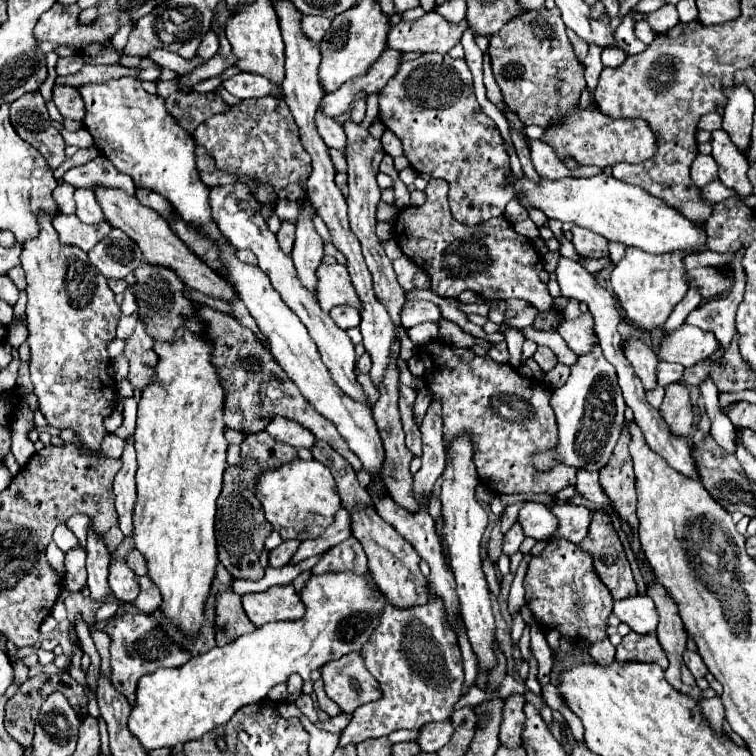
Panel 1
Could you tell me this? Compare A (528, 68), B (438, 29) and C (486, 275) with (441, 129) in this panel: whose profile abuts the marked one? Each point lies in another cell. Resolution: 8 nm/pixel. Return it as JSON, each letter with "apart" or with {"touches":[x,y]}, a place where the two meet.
{"A":"apart","B":{"touches":[435,52]},"C":{"touches":[451,211]}}

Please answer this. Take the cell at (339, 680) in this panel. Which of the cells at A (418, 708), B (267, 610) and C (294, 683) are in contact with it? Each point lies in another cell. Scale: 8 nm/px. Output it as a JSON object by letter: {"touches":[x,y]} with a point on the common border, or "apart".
{"A":{"touches":[373,678]},"B":"apart","C":"apart"}

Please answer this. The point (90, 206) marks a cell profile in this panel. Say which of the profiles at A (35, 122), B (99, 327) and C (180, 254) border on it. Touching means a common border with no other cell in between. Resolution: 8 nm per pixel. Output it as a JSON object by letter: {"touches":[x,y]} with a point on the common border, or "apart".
{"A":"apart","B":"apart","C":{"touches":[99,204]}}

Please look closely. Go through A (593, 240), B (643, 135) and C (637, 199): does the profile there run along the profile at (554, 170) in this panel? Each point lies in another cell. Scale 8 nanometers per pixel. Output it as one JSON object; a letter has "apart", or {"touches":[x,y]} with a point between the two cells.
{"A":"apart","B":{"touches":[552,149]},"C":{"touches":[555,180]}}

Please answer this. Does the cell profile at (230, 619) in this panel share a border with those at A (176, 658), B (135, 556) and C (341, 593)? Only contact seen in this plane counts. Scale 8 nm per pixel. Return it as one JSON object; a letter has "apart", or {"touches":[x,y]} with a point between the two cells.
{"A":"apart","B":"apart","C":{"touches":[236,638]}}

